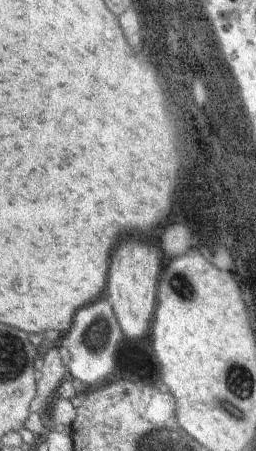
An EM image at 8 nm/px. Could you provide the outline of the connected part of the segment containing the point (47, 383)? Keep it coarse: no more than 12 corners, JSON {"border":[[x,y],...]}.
{"border":[[58,348],[47,350],[39,379],[39,406],[68,378]]}

